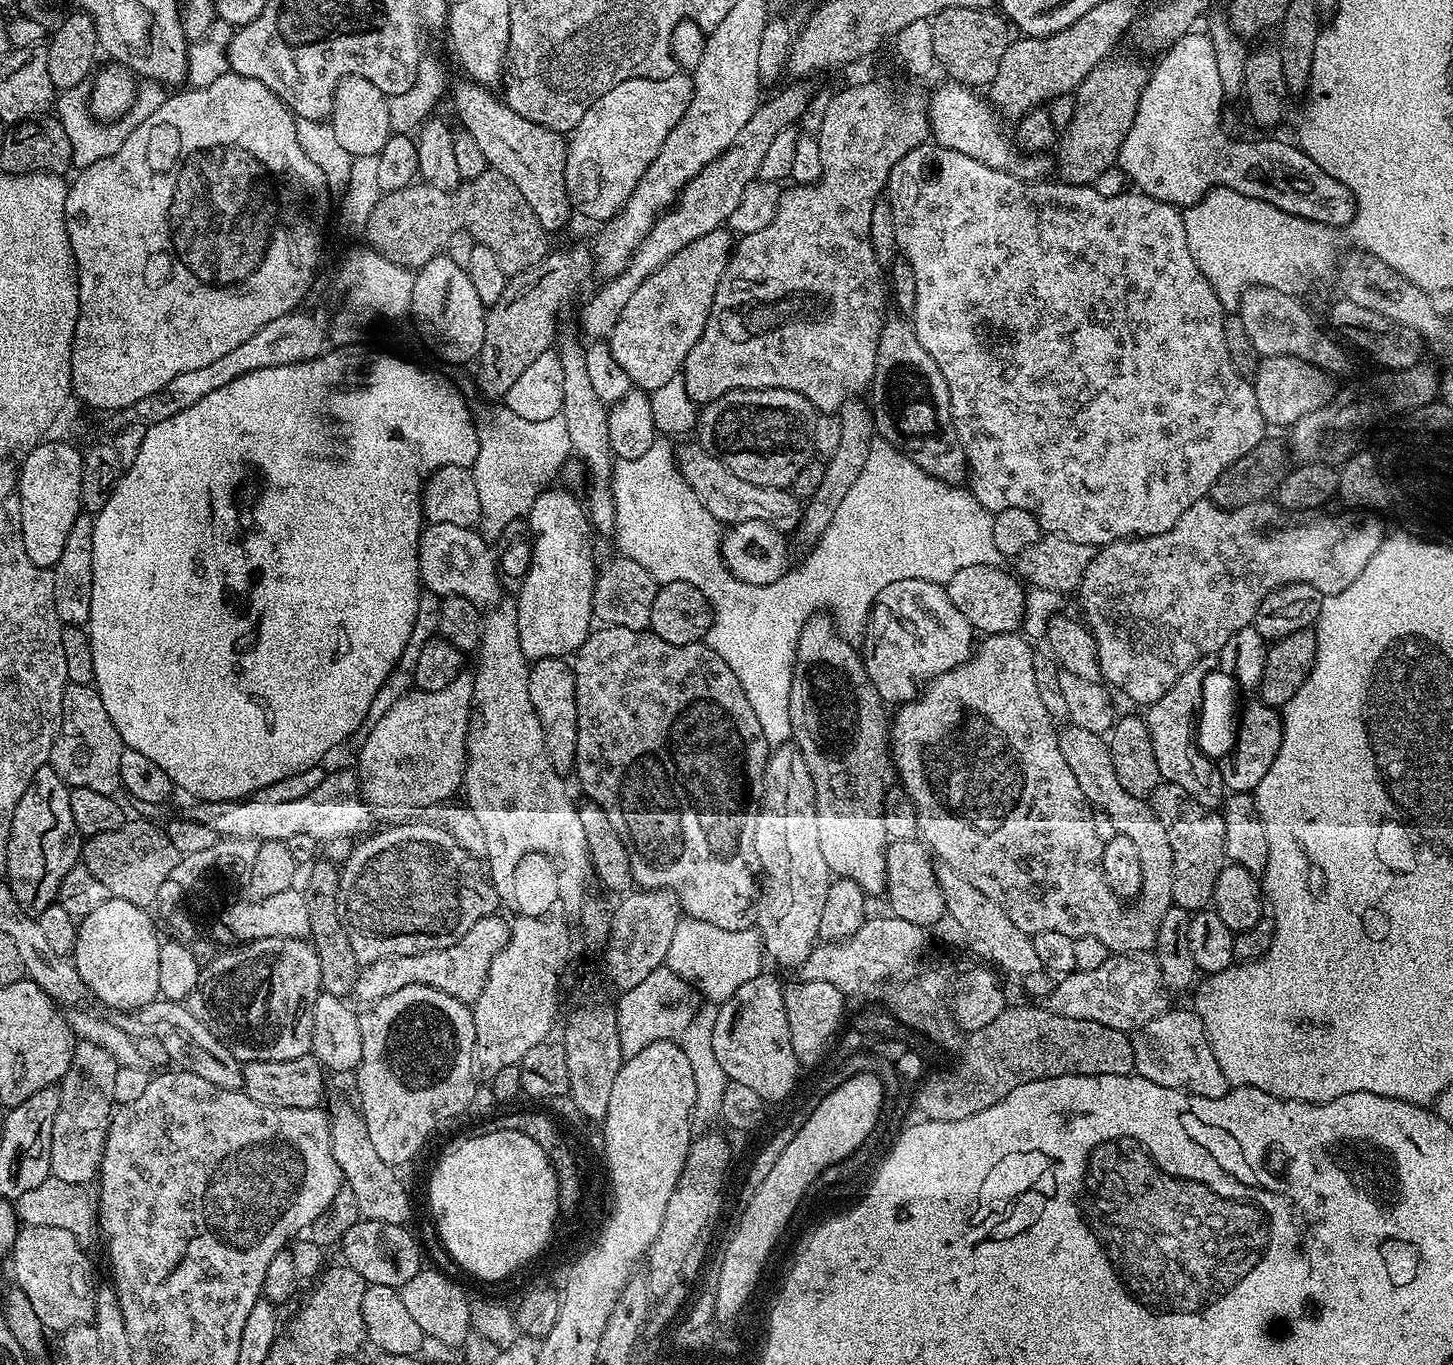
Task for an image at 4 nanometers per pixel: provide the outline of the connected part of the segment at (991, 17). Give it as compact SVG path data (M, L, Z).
M947 8L931 21L934 30L934 54L937 65L949 72L953 81L980 90L991 84L998 66L1002 66L1002 54L1010 43L1010 24L999 11L983 8Z

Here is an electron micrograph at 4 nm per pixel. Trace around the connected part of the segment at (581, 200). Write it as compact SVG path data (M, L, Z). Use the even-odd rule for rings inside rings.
M691 75L651 80L634 78L606 90L582 114L582 122L567 137L566 190L568 202L584 216L607 222L623 210L634 186L662 150L662 142L678 126L692 101Z

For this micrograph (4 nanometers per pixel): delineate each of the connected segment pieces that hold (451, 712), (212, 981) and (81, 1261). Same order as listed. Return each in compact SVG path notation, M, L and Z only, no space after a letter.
M461 674L442 690L422 692L411 690L400 696L380 717L360 748L358 779L360 790L369 805L380 808L424 808L427 804L440 804L461 791L464 783L466 745L470 721L474 716L472 676Z
M275 936L274 938L262 938L261 940L249 940L241 943L239 946L232 946L229 952L221 951L214 958L214 962L205 968L200 969L200 981L198 986L186 1001L188 1009L194 1014L194 1018L198 1018L204 1025L208 1027L224 1043L234 1054L234 1058L238 1058L242 1062L249 1060L269 1060L270 1062L282 1062L290 1058L302 1058L309 1055L312 1051L312 1008L316 1005L316 997L320 995L322 989L320 987L320 967L318 966L318 954L316 947L307 939L299 940L298 938L290 938L289 936Z
M24 1226L10 1246L15 1287L30 1298L30 1306L49 1333L59 1334L70 1326L91 1324L96 1319L97 1281L92 1281L89 1253L74 1234L58 1226Z

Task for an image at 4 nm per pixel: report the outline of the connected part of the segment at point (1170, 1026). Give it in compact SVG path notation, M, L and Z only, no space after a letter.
M1180 1008L1177 1012L1163 1012L1146 1022L1146 1026L1137 1028L1131 1037L1135 1075L1158 1082L1158 1086L1178 1088L1202 1098L1222 1098L1227 1094L1228 1079L1226 1074L1222 1074L1222 1066L1218 1066L1218 1058L1214 1058L1204 1024L1195 1011Z

